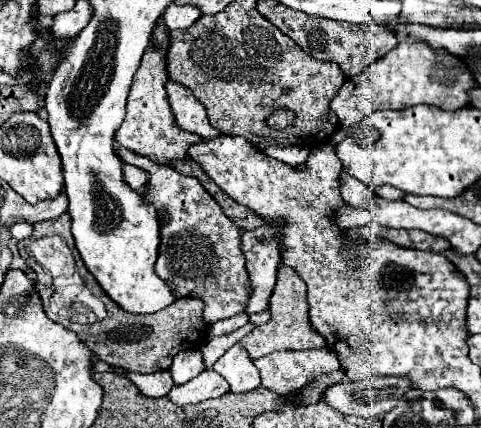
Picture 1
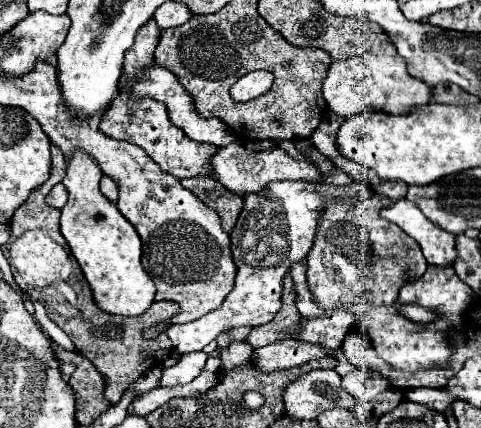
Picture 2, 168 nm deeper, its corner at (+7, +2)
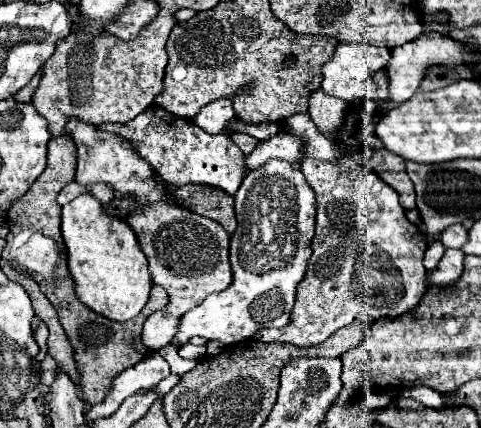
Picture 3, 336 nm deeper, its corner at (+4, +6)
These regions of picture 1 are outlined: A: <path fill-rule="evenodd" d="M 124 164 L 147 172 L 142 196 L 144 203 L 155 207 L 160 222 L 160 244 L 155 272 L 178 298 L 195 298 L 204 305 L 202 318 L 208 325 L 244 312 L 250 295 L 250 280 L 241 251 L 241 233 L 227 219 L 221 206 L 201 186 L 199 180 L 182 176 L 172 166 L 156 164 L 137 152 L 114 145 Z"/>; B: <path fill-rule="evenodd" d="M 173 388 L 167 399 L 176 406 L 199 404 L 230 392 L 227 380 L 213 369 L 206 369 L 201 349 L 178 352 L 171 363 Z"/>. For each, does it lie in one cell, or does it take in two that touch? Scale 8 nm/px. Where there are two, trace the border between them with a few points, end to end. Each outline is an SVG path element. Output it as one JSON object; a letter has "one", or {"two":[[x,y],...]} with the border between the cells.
{"A":"one","B":{"two":[[206,369],[185,383],[174,385]]}}

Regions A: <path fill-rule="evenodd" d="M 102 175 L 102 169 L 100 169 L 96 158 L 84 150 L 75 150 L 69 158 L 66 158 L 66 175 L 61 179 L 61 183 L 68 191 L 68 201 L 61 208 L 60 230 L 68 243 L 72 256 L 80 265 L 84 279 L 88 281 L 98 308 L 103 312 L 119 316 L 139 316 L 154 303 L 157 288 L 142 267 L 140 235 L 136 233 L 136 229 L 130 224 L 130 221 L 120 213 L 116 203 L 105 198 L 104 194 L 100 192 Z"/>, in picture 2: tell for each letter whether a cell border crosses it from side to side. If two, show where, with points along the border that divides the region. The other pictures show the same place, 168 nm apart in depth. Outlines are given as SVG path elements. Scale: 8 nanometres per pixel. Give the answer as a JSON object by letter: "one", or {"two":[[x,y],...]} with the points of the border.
{"A":"one"}

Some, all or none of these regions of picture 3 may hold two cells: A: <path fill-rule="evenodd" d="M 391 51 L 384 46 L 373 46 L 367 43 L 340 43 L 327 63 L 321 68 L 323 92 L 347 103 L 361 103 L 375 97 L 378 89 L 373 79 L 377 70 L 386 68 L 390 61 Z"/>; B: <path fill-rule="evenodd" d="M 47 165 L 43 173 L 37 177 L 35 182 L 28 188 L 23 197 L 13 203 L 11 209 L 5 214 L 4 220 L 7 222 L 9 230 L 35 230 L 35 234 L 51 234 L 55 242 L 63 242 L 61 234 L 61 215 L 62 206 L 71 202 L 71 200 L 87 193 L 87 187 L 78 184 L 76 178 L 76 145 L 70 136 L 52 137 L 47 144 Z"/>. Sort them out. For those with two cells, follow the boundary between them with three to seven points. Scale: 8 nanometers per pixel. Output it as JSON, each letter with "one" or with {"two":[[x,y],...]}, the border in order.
{"A":"one","B":{"two":[[74,181],[70,181],[57,194],[56,202],[61,207]]}}

